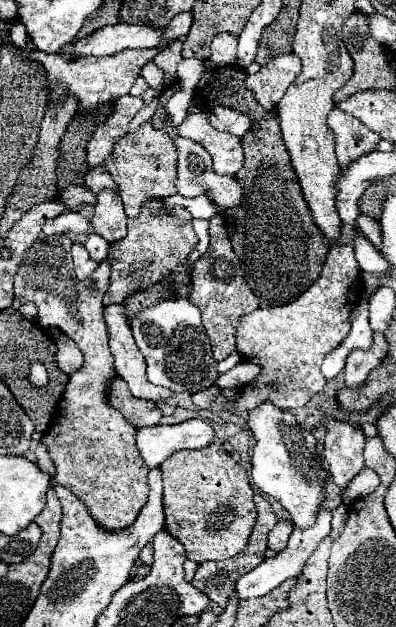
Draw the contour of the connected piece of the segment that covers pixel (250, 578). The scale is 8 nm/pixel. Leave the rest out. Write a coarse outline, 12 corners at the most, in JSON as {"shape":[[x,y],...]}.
{"shape":[[332,510],[314,528],[294,528],[288,546],[264,558],[234,588],[238,600],[258,598],[296,578],[330,532]]}

